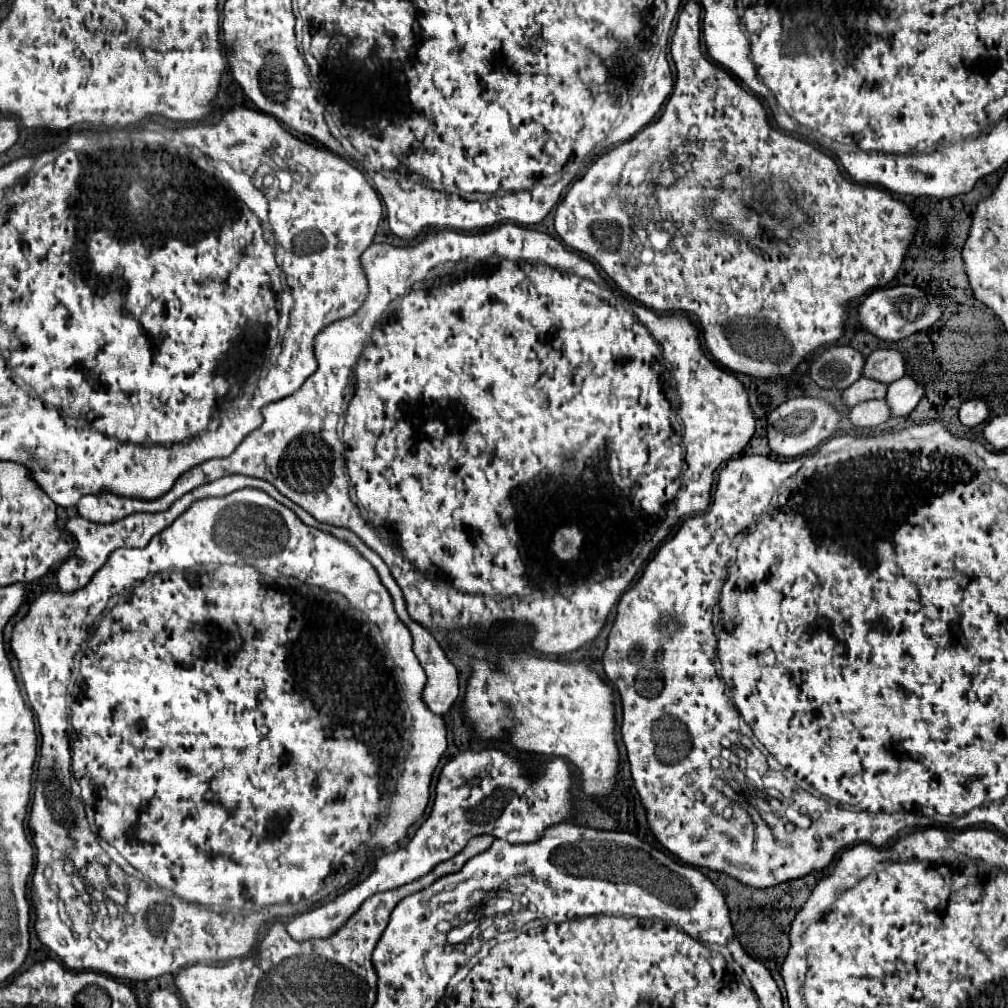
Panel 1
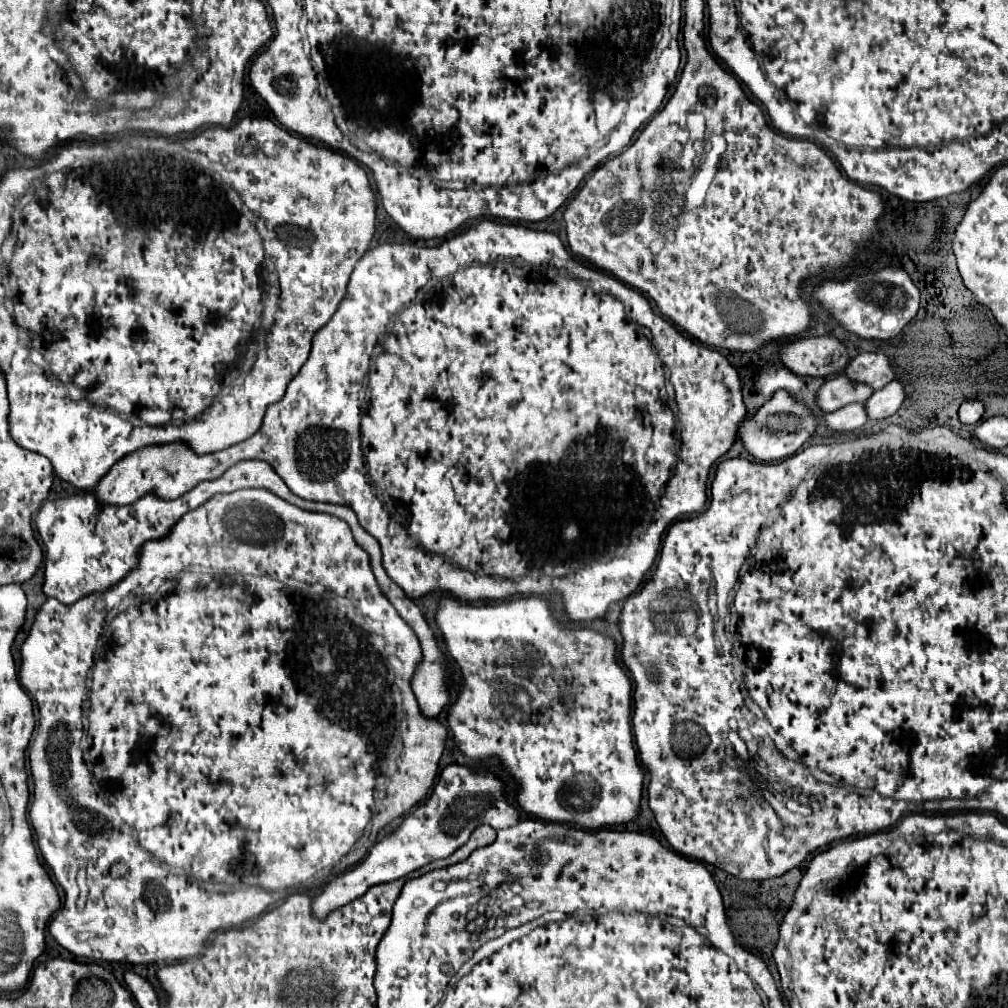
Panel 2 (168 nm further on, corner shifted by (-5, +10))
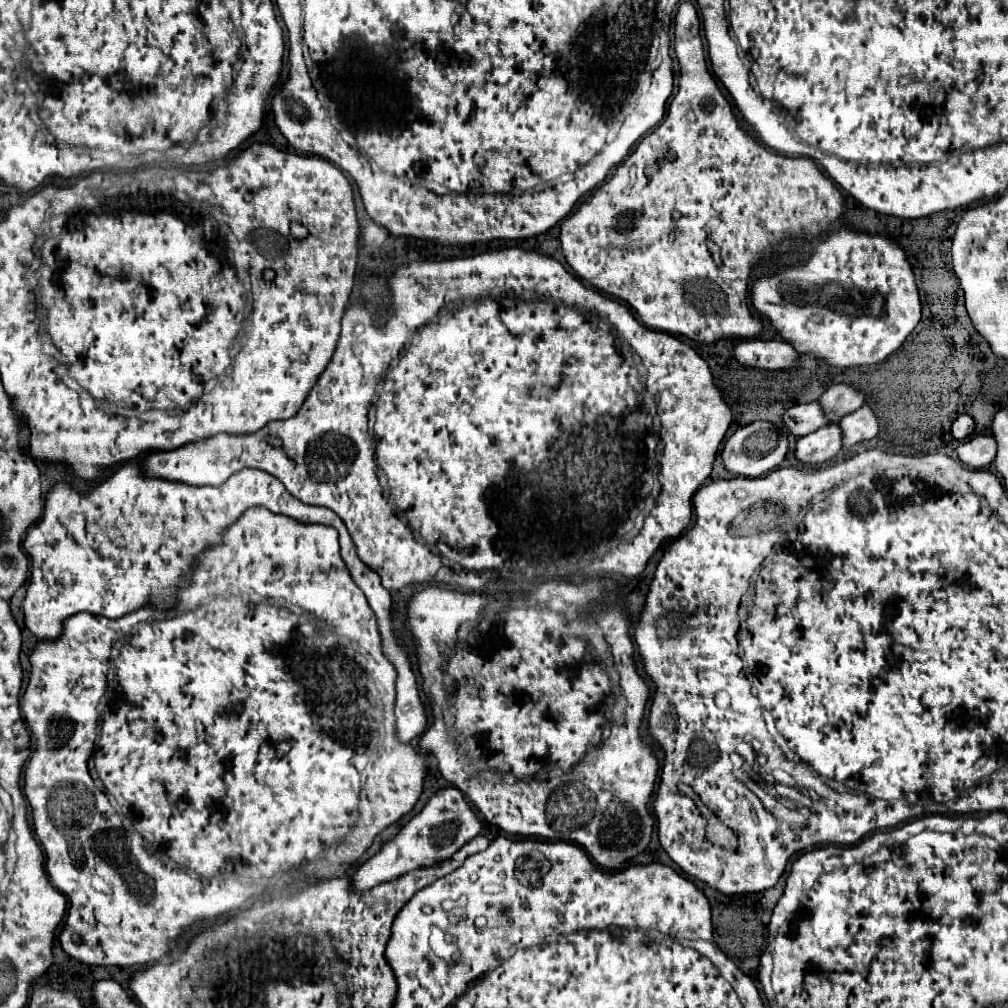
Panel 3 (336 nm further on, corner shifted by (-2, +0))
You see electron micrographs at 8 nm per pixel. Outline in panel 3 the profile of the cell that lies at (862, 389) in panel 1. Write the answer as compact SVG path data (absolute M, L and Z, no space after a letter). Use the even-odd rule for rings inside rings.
M811 401L811 403L793 405L783 415L783 421L793 435L803 437L803 435L807 435L807 433L811 433L823 425L829 425L831 417L825 413L825 409L821 407L819 401Z

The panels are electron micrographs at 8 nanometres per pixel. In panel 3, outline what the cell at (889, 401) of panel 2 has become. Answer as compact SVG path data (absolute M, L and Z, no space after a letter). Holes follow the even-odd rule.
M863 405L857 411L845 415L843 421L839 421L839 425L843 429L843 439L845 439L843 445L845 447L859 443L859 441L873 439L879 433L879 419L871 405Z

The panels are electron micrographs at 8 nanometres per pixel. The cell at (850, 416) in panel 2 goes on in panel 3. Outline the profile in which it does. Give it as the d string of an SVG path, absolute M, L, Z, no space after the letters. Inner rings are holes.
M839 423L825 425L797 441L795 457L803 463L825 463L827 459L835 457L843 445L843 429Z

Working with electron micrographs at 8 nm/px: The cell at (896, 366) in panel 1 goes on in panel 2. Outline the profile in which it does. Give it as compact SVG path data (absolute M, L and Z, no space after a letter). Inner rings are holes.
M860 353L846 365L842 375L846 375L854 383L872 387L874 391L882 389L894 379L892 365L884 353Z

